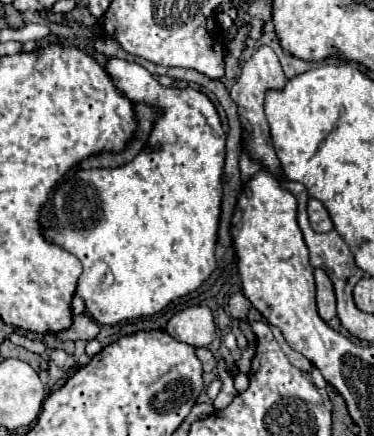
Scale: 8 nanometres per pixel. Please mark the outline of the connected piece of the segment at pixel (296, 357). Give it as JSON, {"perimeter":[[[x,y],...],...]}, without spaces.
{"perimeter":[[[271,326],[271,330],[273,330],[273,336],[275,336],[275,340],[279,342],[279,346],[283,348],[283,352],[285,352],[285,356],[289,358],[289,362],[293,364],[293,366],[297,366],[299,370],[303,370],[303,372],[309,372],[309,368],[311,368],[311,362],[301,354],[301,352],[295,352],[287,342],[285,342],[285,338],[283,338],[283,334],[275,328],[275,326]]]}

